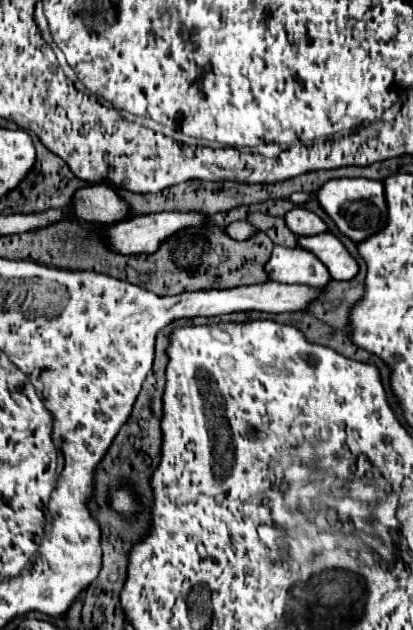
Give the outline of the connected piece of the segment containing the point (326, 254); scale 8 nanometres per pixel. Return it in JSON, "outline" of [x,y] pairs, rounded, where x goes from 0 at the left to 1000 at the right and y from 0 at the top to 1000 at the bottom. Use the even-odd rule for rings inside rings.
{"outline":[[[772,370],[758,376],[724,376],[724,392],[763,402],[816,446],[845,446],[864,437],[864,414],[845,405],[831,386],[806,370]]]}

